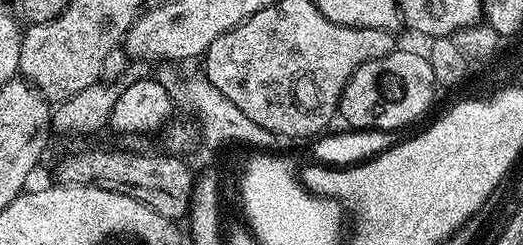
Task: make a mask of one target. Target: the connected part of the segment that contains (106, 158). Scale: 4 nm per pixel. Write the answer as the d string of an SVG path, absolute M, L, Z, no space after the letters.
M90 148L87 152L74 152L58 164L54 180L60 184L96 186L100 190L112 190L128 194L156 210L164 218L178 222L187 215L195 173L181 160L181 155L149 156L146 152L112 152L106 148Z

